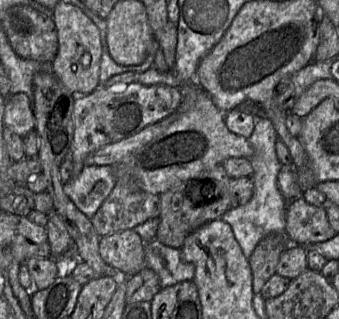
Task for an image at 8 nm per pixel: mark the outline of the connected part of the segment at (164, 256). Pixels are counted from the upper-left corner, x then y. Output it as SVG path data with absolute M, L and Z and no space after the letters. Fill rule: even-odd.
M157 239L145 243L144 262L146 268L157 274L161 288L194 277L195 266L183 259L180 248L166 246Z

